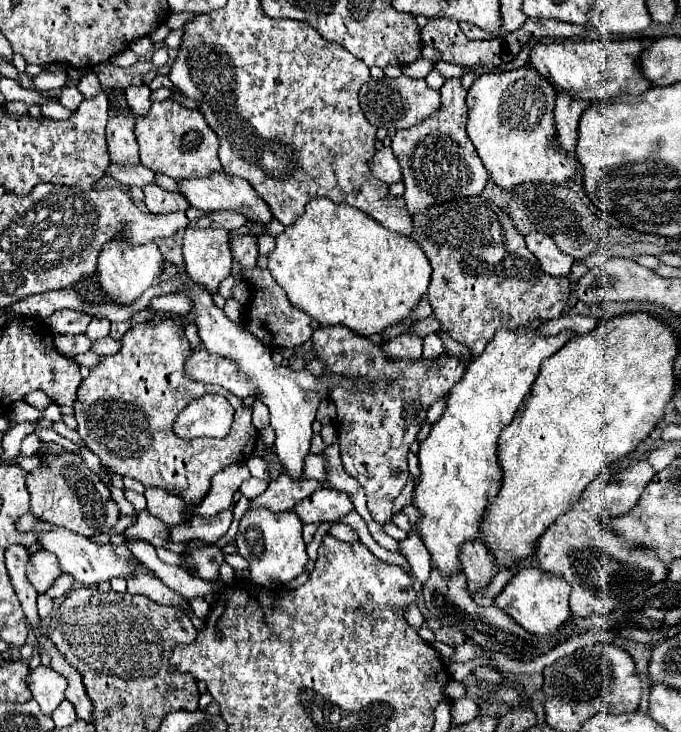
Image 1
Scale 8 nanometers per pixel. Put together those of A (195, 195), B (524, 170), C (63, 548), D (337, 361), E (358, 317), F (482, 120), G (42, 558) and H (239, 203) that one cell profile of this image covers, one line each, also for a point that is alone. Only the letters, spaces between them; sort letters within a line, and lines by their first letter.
A H
B F
C
D
E
G

